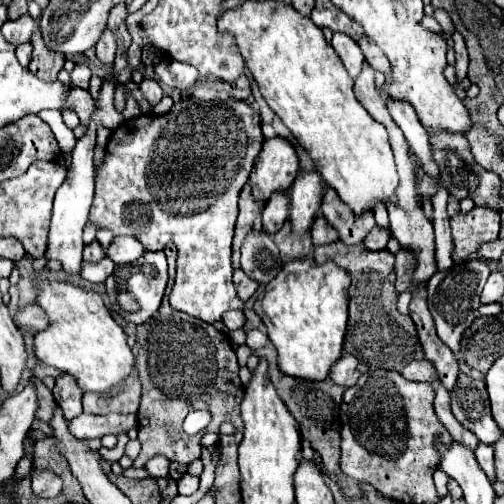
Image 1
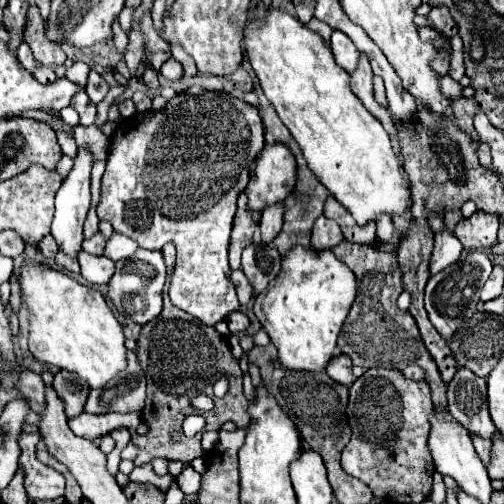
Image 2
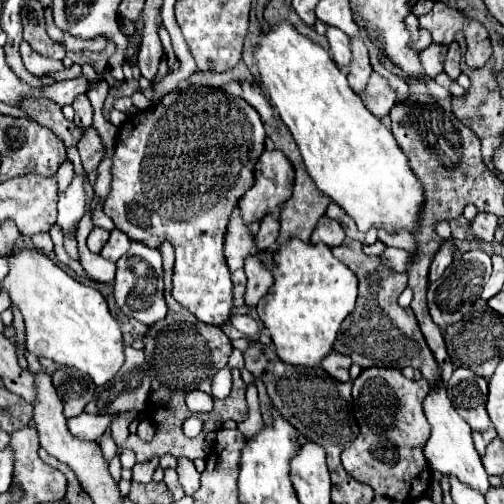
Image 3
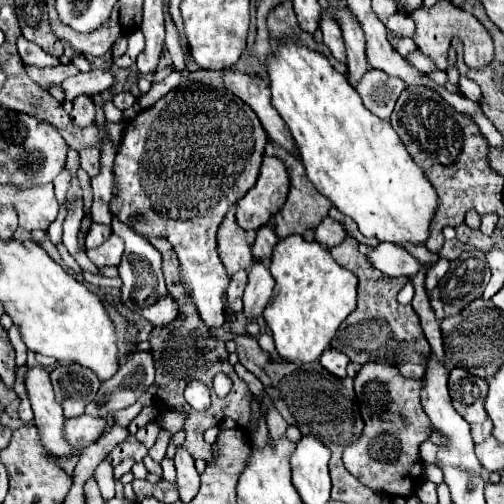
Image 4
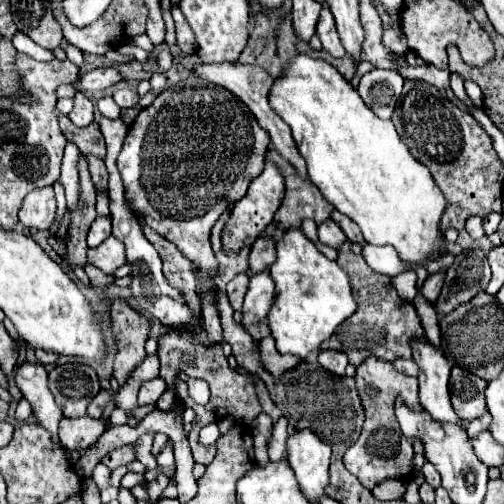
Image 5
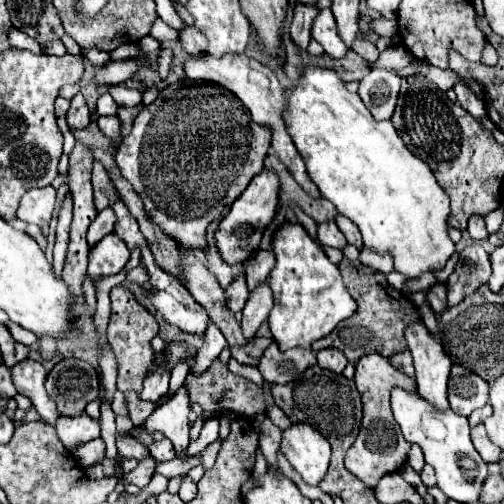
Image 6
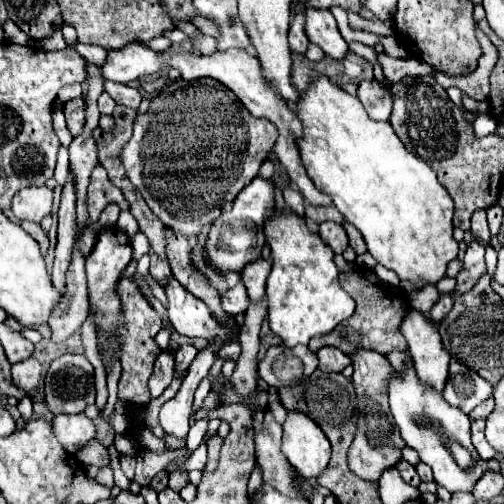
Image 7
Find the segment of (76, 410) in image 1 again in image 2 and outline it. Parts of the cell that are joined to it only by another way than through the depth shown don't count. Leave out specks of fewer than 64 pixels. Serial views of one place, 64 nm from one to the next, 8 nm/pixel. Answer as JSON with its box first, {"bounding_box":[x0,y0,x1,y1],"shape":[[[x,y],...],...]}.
{"bounding_box":[52,370,90,418],"shape":[[[68,370],[56,372],[52,386],[54,386],[56,394],[60,396],[60,400],[64,402],[66,416],[68,418],[80,416],[84,410],[84,402],[86,402],[90,388],[74,372],[68,372]]]}

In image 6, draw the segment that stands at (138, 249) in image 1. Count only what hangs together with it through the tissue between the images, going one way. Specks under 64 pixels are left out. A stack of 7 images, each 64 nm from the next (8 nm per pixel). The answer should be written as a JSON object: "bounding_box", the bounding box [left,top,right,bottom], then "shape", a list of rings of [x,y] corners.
{"bounding_box":[88,234,130,280],"shape":[[[108,234],[94,248],[90,248],[88,276],[94,280],[98,276],[118,274],[128,260],[130,250],[126,248],[126,244],[116,234]]]}

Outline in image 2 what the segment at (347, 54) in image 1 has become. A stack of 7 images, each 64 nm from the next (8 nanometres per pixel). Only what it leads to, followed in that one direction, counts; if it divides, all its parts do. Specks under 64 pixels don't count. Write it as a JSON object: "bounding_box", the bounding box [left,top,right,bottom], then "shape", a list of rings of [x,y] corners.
{"bounding_box":[330,30,360,74],"shape":[[[334,30],[334,32],[332,32],[332,40],[330,40],[330,48],[332,48],[332,52],[334,52],[336,62],[338,62],[348,74],[352,74],[352,72],[356,70],[356,64],[358,64],[358,58],[360,58],[360,50],[354,46],[354,42],[352,42],[344,32]]]}

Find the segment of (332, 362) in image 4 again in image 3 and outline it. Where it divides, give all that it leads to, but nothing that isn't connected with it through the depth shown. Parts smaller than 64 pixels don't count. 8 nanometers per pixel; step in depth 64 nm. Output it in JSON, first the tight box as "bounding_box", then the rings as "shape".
{"bounding_box":[322,352,350,382],"shape":[[[332,352],[328,354],[328,358],[322,360],[322,368],[336,380],[340,382],[350,382],[350,356],[344,356],[344,354],[338,354],[338,352]]]}

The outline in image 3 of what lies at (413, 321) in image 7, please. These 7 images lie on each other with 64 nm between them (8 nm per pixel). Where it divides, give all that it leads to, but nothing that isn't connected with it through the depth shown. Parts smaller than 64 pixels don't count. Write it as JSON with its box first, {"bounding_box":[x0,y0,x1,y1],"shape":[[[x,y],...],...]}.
{"bounding_box":[424,386,490,494],"shape":[[[444,386],[430,390],[430,394],[424,400],[424,412],[432,426],[432,434],[424,446],[424,456],[426,456],[428,464],[432,466],[432,470],[438,470],[440,474],[456,476],[460,482],[468,484],[470,488],[476,488],[480,494],[486,494],[490,488],[490,482],[488,482],[488,474],[484,472],[482,460],[474,448],[470,426],[458,416],[454,406],[450,404]]]}

